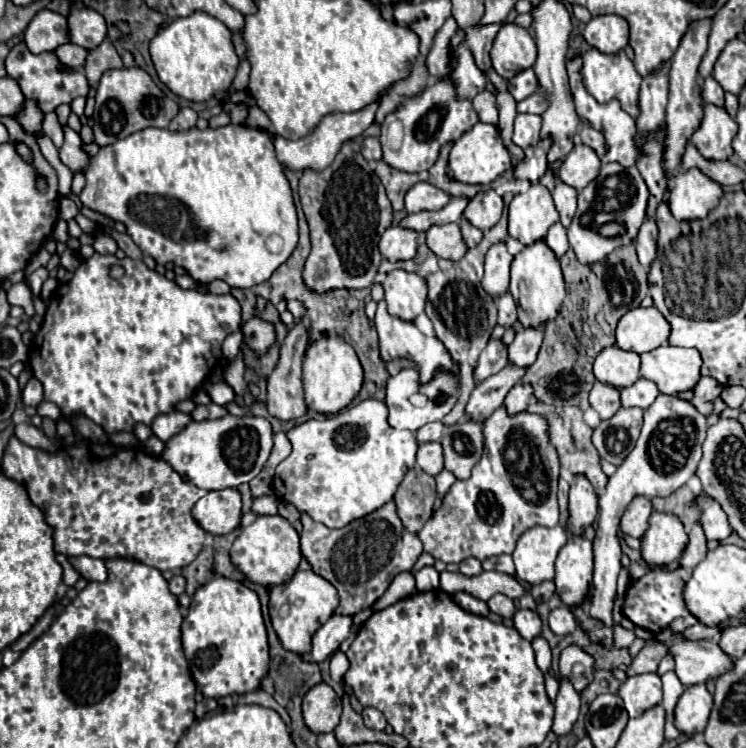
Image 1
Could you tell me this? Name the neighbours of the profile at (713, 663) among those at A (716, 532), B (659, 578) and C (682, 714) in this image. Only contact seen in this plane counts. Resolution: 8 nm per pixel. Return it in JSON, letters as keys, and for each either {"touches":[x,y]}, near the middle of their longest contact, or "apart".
{"A":"apart","B":{"touches":[661,631]},"C":{"touches":[695,684]}}

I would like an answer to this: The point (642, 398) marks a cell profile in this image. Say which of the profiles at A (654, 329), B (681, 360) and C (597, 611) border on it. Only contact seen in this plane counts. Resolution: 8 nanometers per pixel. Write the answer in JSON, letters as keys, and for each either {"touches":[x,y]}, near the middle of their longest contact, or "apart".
{"A":"apart","B":{"touches":[652,381]},"C":{"touches":[653,402]}}

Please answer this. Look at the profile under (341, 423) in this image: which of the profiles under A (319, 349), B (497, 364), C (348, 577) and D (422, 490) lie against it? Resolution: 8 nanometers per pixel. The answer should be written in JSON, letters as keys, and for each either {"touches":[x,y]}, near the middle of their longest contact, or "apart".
{"A":{"touches":[338,411]},"B":"apart","C":{"touches":[348,523]},"D":{"touches":[401,482]}}

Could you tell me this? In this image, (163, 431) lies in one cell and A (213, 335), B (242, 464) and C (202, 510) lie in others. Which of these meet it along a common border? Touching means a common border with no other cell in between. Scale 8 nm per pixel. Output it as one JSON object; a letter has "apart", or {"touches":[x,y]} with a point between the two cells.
{"A":{"touches":[161,413]},"B":{"touches":[179,432]},"C":"apart"}

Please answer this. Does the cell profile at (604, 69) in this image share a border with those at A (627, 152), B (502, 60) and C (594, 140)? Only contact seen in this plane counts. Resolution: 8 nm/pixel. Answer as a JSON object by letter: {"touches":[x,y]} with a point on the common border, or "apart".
{"A":{"touches":[595,98]},"B":"apart","C":"apart"}

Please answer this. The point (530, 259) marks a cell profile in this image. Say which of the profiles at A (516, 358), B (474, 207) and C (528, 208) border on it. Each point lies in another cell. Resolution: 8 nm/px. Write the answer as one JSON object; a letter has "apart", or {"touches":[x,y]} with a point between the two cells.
{"A":{"touches":[532,325]},"B":"apart","C":{"touches":[534,241]}}

